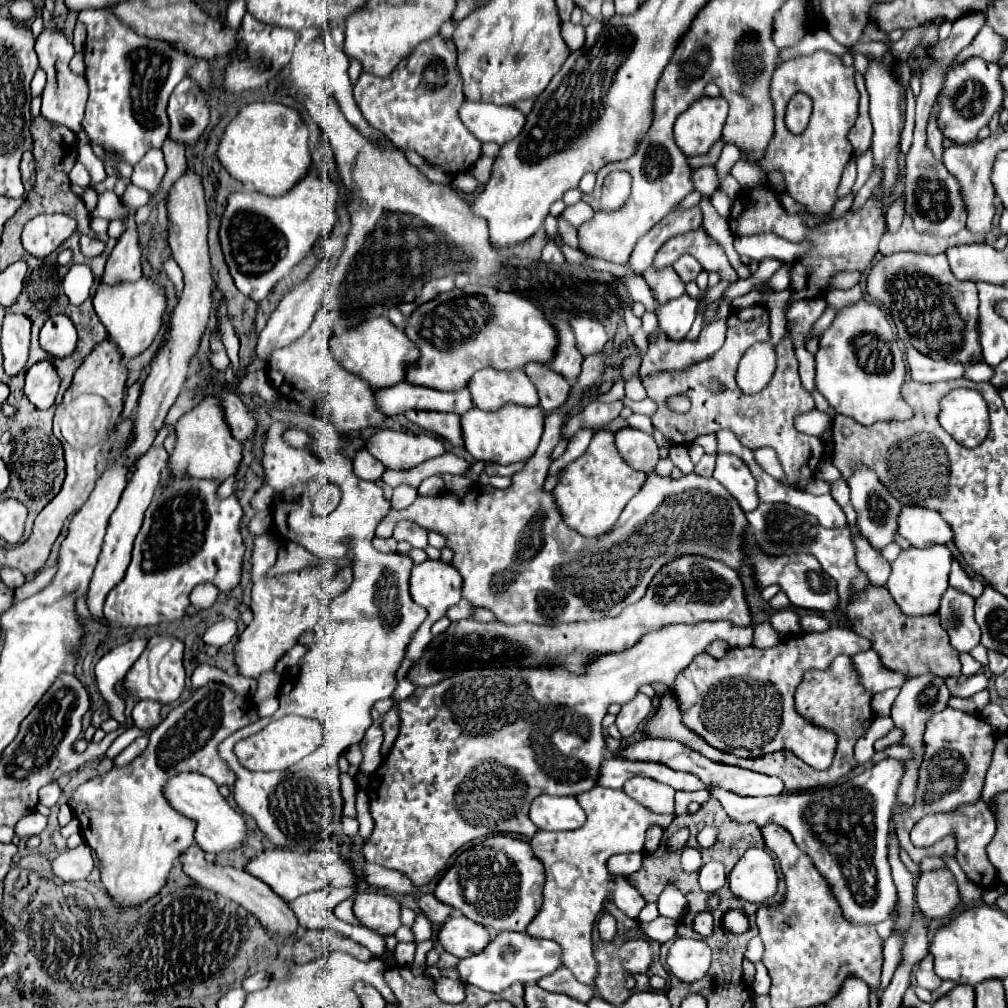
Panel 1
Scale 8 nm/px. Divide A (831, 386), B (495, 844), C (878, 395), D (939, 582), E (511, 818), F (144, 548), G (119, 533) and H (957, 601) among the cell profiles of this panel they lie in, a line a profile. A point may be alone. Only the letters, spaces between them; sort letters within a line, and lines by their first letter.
A C
B
D
E
F
G
H

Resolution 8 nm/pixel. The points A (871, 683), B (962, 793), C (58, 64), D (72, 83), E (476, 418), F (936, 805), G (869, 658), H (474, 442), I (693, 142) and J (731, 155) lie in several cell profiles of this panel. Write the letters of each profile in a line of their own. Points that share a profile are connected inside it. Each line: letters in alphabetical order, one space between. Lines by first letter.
A G
B F
C D
E H
I
J

